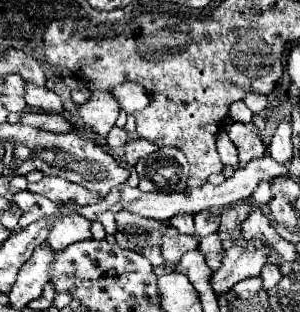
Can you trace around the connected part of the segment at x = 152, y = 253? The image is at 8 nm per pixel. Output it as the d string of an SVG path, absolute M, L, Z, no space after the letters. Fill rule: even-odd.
M144 247L144 249L142 249L142 255L148 257L148 261L150 261L154 267L162 267L162 265L166 263L164 257L162 257L162 253L160 253L160 249L156 249L156 247Z

